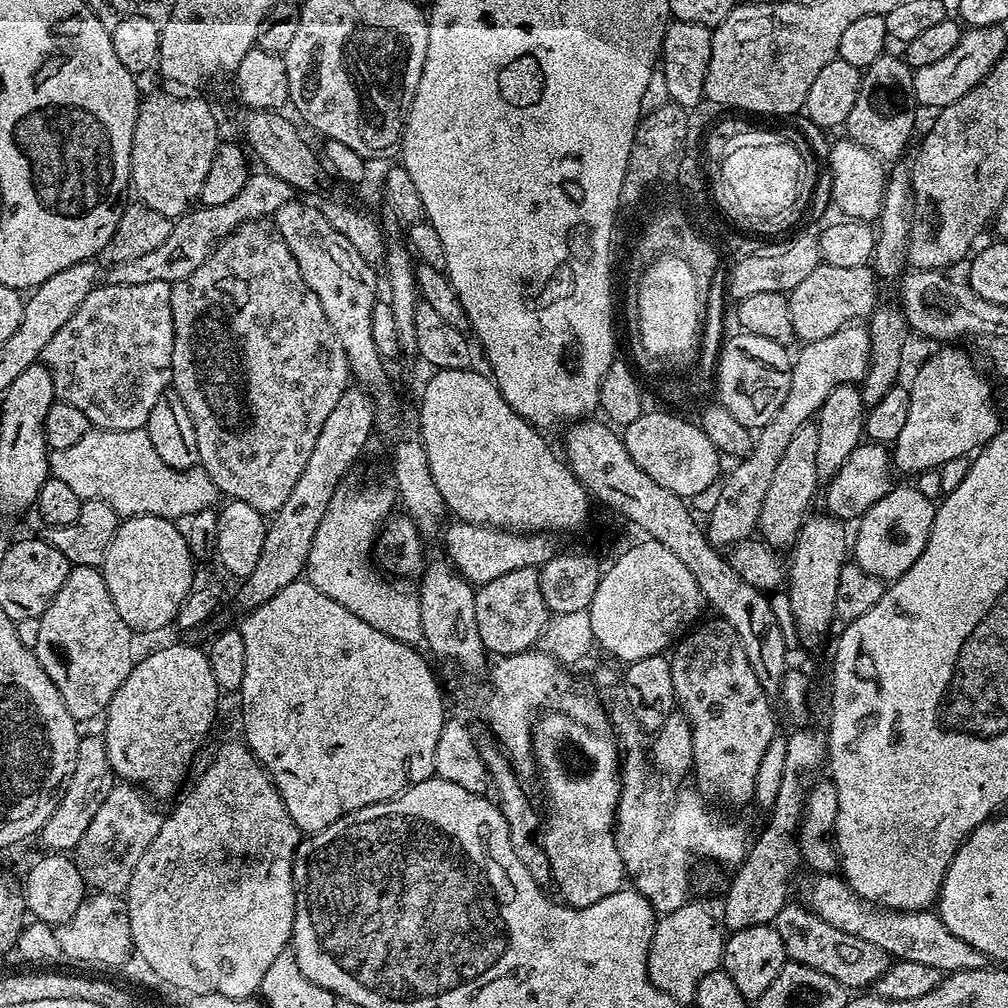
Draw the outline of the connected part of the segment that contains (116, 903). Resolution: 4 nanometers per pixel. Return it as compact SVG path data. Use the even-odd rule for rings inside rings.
M97 891L85 895L74 918L56 928L56 937L64 956L80 964L101 964L104 968L116 968L126 963L128 955L131 957L134 952L127 899Z

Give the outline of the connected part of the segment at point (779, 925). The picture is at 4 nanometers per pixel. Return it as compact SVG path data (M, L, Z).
M789 902L782 910L778 910L778 918L774 927L782 937L782 946L786 946L789 961L805 964L814 970L822 970L822 974L830 974L834 982L849 990L864 990L875 985L876 979L888 969L890 957L874 942L866 942L863 938L854 938L854 934L842 934L842 930L834 930L830 922L822 922L816 912L812 912L803 903Z

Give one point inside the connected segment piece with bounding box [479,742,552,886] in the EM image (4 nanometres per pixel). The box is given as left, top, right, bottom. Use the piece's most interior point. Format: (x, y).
(522, 821)

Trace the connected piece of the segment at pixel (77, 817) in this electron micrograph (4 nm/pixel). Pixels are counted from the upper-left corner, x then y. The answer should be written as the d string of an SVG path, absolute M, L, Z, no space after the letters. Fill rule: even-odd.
M81 735L74 770L63 785L62 795L56 801L56 809L38 833L38 841L40 840L44 850L52 854L68 854L75 850L78 842L82 842L82 834L86 834L86 826L90 826L98 806L102 806L102 798L110 794L113 783L114 773L108 761L103 735Z

